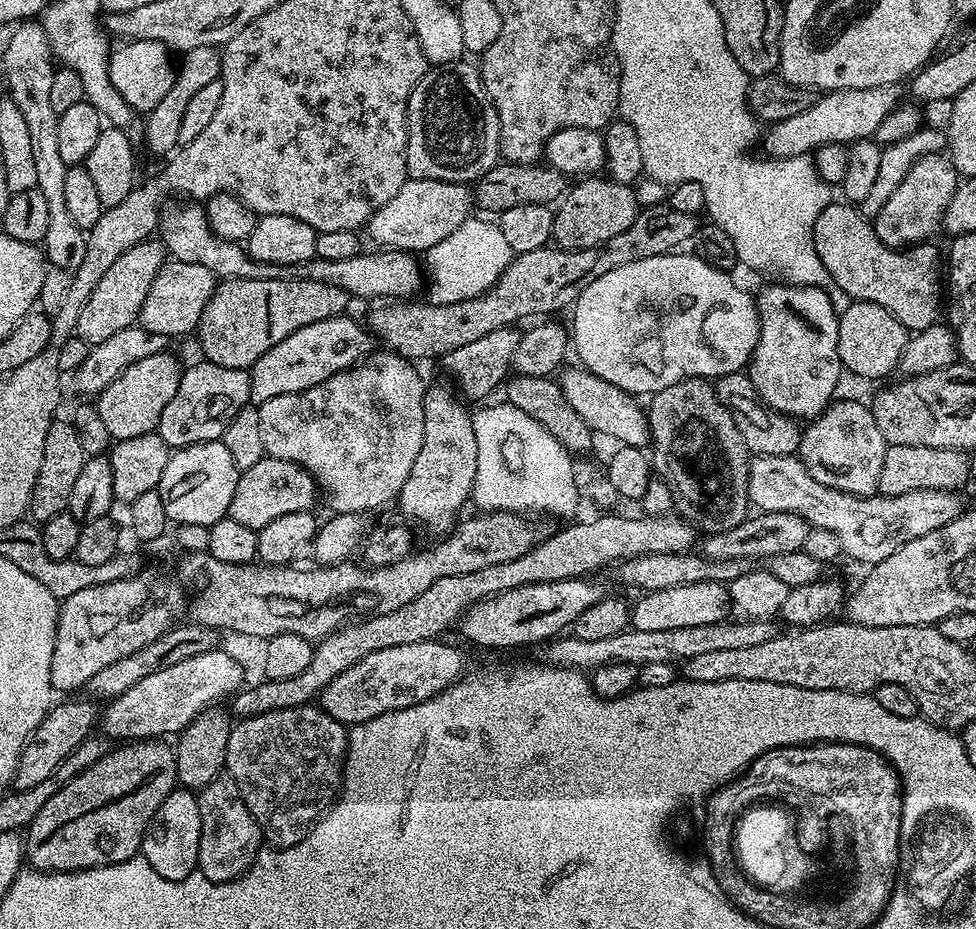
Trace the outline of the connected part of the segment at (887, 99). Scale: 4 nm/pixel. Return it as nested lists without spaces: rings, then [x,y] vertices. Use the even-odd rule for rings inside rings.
[[[887,84],[870,86],[866,90],[834,90],[817,95],[816,101],[809,108],[794,114],[794,118],[775,121],[772,128],[763,133],[763,155],[773,160],[802,156],[811,153],[811,148],[820,148],[823,144],[851,145],[857,140],[875,137],[882,118],[897,109],[900,95],[906,92],[905,85]]]

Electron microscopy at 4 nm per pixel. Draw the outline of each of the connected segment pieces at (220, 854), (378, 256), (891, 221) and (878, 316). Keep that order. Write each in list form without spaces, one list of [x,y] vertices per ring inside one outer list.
[[[230,775],[216,776],[208,785],[199,789],[198,799],[202,814],[202,838],[198,842],[196,867],[207,880],[235,880],[248,869],[262,847],[262,833],[258,822],[254,822],[234,778]]]
[[[372,250],[376,252],[361,251],[354,258],[342,258],[342,262],[326,262],[325,260],[308,260],[305,264],[295,265],[294,272],[299,279],[313,280],[314,282],[326,282],[330,286],[338,286],[349,297],[356,296],[384,296],[380,298],[412,298],[420,288],[420,272],[422,276],[422,264],[411,252],[398,252],[395,250]]]
[[[933,154],[916,160],[906,178],[898,182],[898,190],[890,194],[886,206],[882,206],[880,213],[874,217],[878,238],[886,247],[895,249],[931,241],[932,235],[941,231],[944,211],[950,206],[957,183],[958,173],[947,155]]]
[[[853,300],[838,319],[838,358],[845,373],[853,372],[864,380],[880,380],[899,369],[910,332],[894,314],[874,302]]]

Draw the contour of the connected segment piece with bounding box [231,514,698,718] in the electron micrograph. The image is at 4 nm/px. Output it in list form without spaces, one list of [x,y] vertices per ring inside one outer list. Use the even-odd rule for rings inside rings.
[[[614,514],[596,515],[600,516],[594,517],[593,520],[584,520],[581,524],[568,524],[565,528],[558,529],[553,536],[548,536],[545,540],[543,537],[539,542],[533,544],[529,552],[514,558],[510,562],[486,566],[486,570],[473,570],[470,574],[454,574],[451,578],[438,578],[438,582],[434,582],[434,586],[427,588],[423,594],[418,594],[418,598],[414,598],[414,602],[406,602],[406,606],[398,606],[398,610],[390,610],[390,614],[368,614],[357,619],[360,620],[357,624],[348,624],[345,628],[338,629],[339,627],[337,627],[335,630],[329,631],[313,647],[313,657],[310,658],[310,664],[302,673],[285,680],[264,678],[261,679],[261,684],[256,684],[253,688],[248,688],[249,686],[241,687],[240,691],[231,697],[233,712],[231,712],[231,715],[236,718],[243,718],[266,714],[270,710],[311,705],[319,697],[320,691],[330,682],[334,682],[334,678],[338,678],[338,674],[342,674],[342,670],[354,666],[362,658],[366,658],[366,654],[374,654],[374,650],[386,650],[386,646],[406,646],[406,642],[422,642],[423,640],[435,640],[443,637],[445,635],[443,632],[451,624],[453,627],[470,605],[482,602],[499,592],[514,590],[514,586],[588,578],[596,574],[599,568],[606,567],[607,564],[612,566],[619,561],[629,560],[642,554],[650,554],[651,552],[687,553],[691,549],[688,547],[692,543],[693,547],[698,540],[697,529],[693,528],[687,520],[683,520],[679,514],[646,516],[641,518],[642,520],[627,520],[624,516],[610,516]]]

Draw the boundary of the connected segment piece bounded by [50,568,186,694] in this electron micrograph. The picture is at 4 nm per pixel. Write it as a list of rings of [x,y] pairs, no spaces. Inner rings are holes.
[[[148,568],[134,576],[78,590],[78,594],[70,594],[70,598],[60,604],[54,654],[50,658],[50,682],[57,693],[72,694],[75,688],[83,689],[98,670],[106,670],[106,666],[118,662],[118,658],[126,658],[126,654],[134,654],[134,650],[150,646],[154,638],[167,632],[181,619],[180,611],[186,608],[186,592],[173,573],[171,576],[160,568]]]

